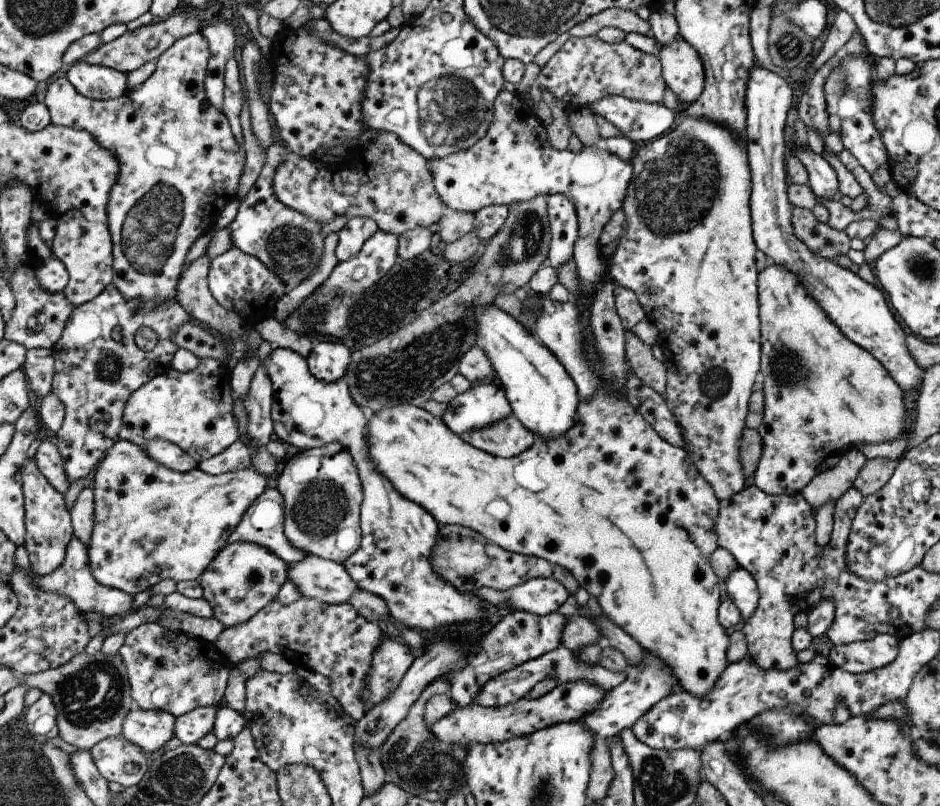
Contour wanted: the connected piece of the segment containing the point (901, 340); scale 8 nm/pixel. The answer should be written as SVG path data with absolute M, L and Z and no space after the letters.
M754 60L745 82L746 118L743 133L747 165L751 172L749 211L753 243L756 250L761 251L768 261L783 266L790 274L795 274L797 282L801 282L805 292L813 296L813 300L838 327L841 334L856 346L870 352L904 394L921 384L921 366L917 366L917 362L909 354L905 345L905 334L889 312L883 294L875 286L861 280L857 274L841 268L836 262L829 262L813 254L793 234L790 214L794 206L787 199L789 181L783 159L783 133L787 112L794 96L784 78L780 78L771 70L765 70L765 66L759 66L757 60Z

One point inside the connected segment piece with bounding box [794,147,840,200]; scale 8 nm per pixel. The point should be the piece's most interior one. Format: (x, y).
(822, 181)

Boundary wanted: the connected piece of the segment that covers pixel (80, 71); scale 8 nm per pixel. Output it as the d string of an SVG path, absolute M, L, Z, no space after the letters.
M80 61L66 73L68 80L86 98L101 101L117 99L128 92L128 74Z

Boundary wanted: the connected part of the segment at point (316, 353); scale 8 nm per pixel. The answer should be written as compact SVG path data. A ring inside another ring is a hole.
M337 341L315 342L307 355L308 370L323 382L334 382L342 378L349 360L349 350Z

